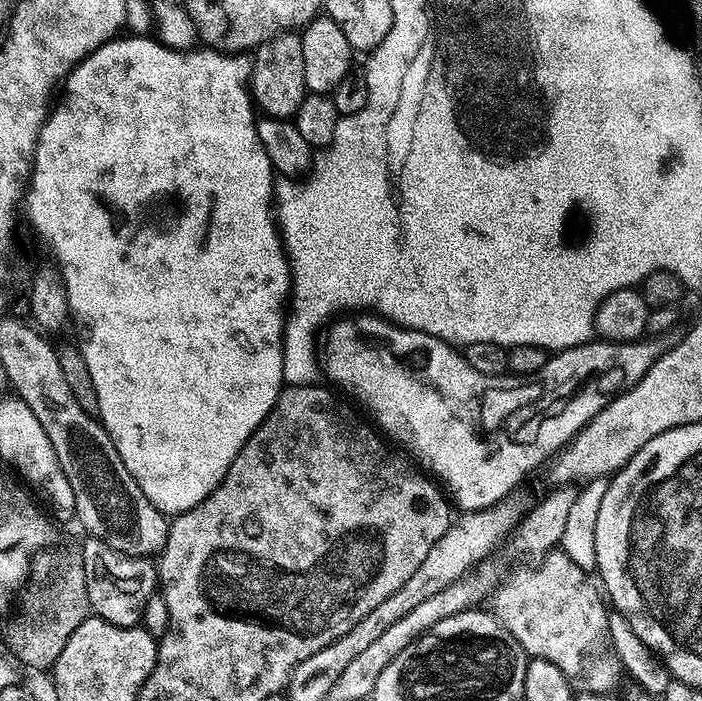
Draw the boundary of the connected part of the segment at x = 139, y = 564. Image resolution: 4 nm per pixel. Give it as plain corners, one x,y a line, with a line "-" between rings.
88,538
85,541
82,555
89,609
114,626
137,627
143,621
146,602
158,588
157,565
143,557
126,556
100,540

